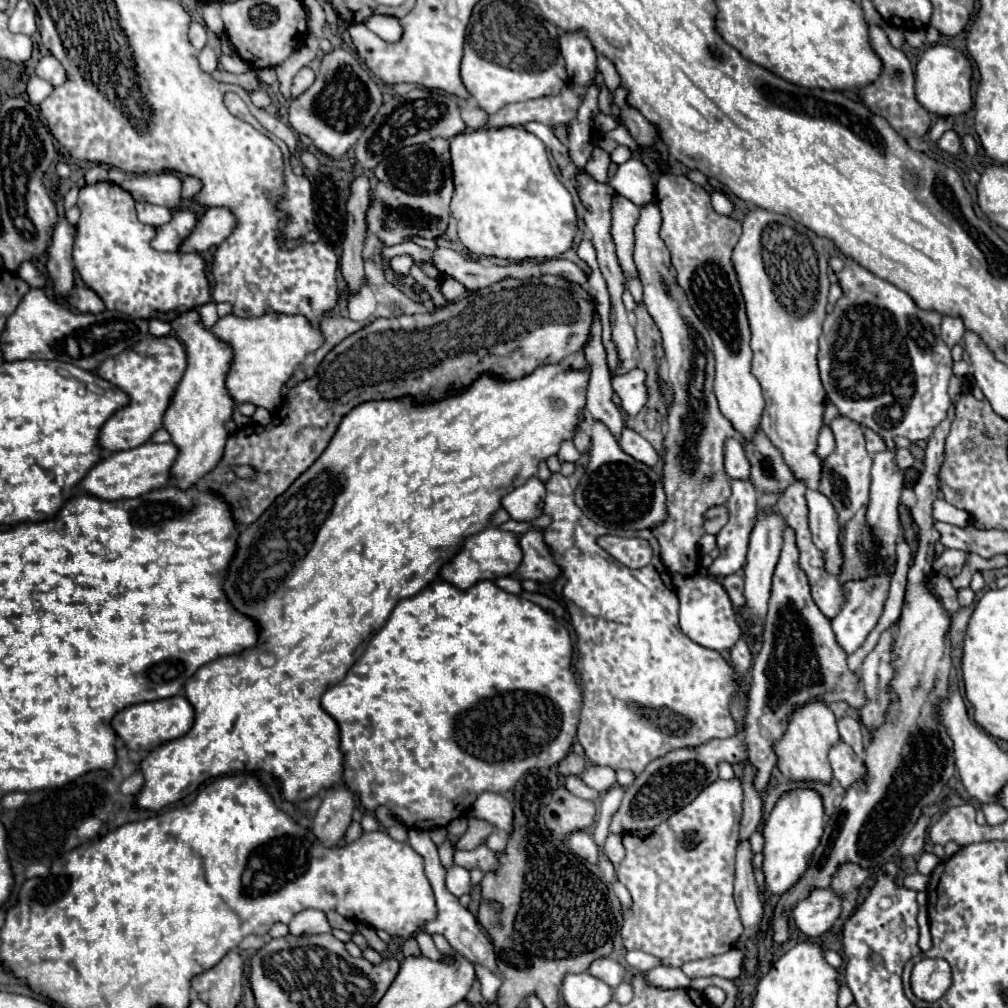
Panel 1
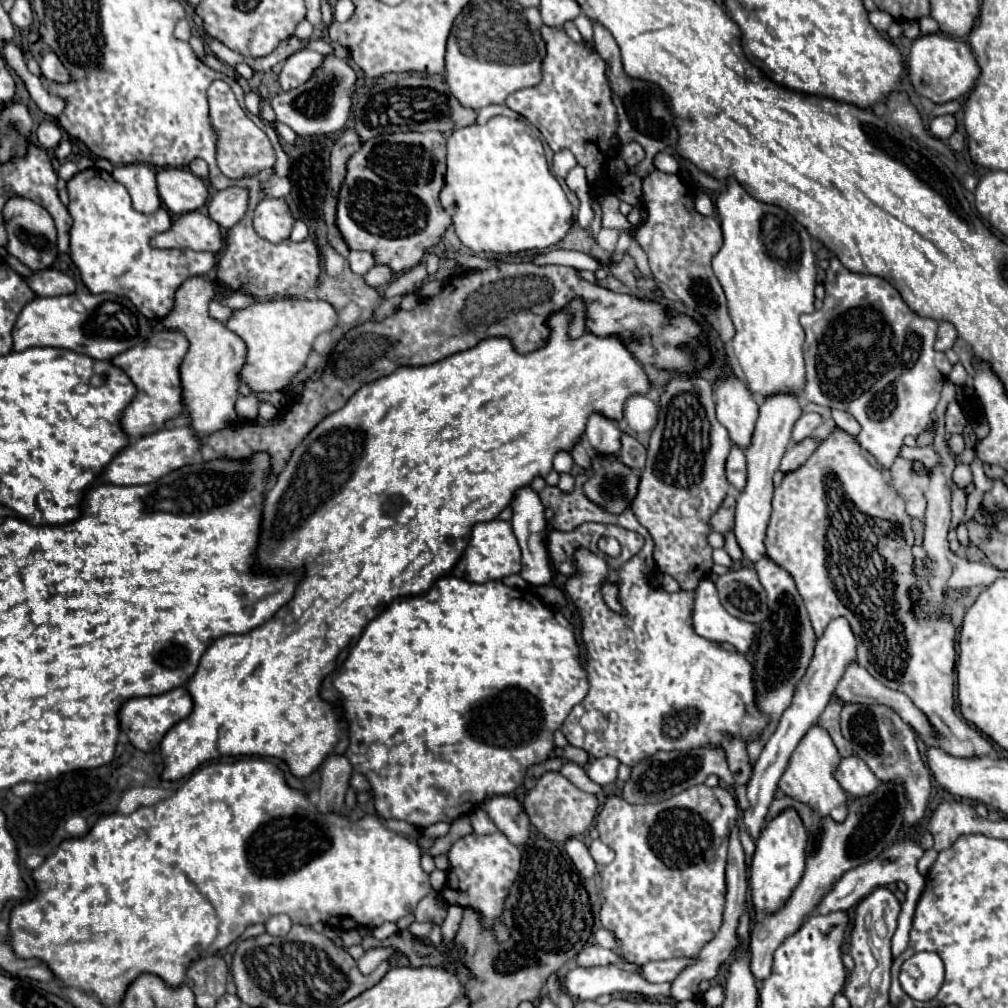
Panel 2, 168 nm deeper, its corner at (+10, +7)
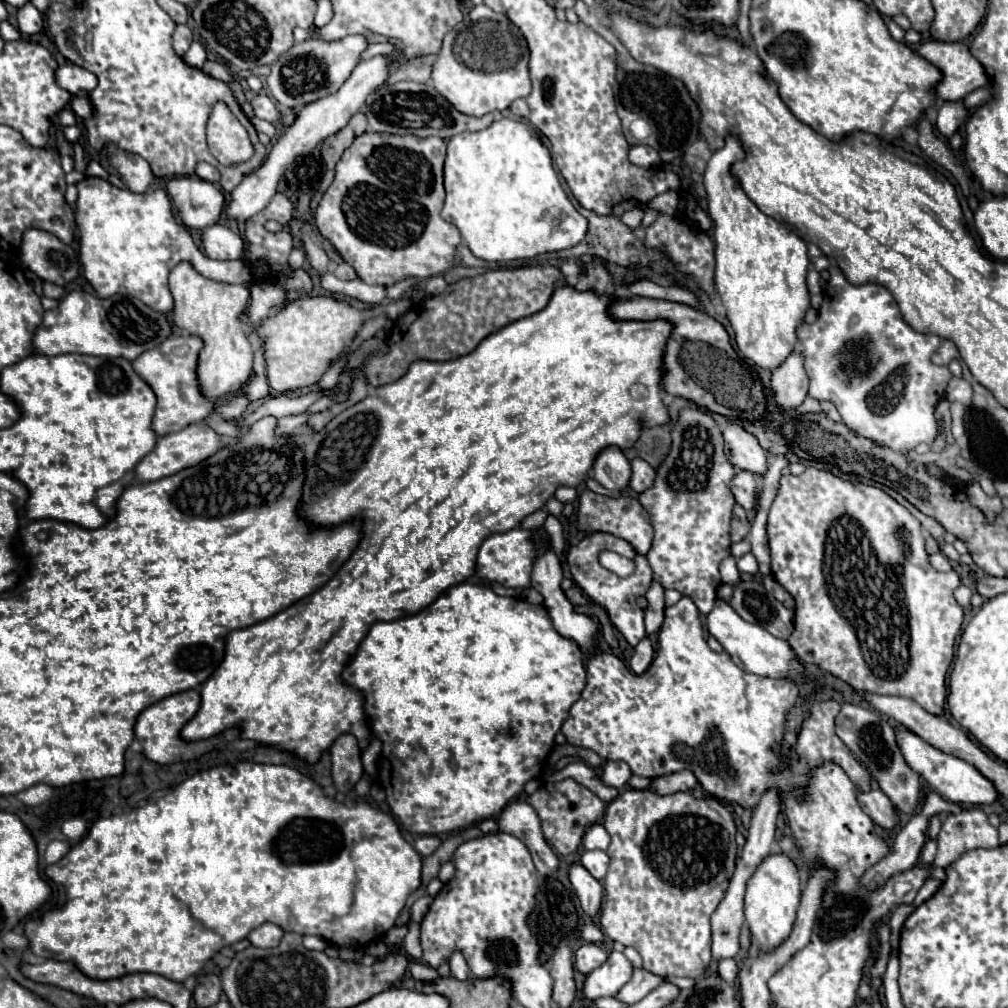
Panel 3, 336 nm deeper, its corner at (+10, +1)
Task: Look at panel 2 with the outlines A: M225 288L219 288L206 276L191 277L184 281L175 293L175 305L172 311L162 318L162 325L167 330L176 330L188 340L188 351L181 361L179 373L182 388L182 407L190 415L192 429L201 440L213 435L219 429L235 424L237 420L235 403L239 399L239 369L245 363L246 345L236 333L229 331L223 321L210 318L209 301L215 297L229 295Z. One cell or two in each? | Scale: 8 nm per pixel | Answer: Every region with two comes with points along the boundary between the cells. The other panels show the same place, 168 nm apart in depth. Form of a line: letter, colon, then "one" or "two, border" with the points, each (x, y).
A: one

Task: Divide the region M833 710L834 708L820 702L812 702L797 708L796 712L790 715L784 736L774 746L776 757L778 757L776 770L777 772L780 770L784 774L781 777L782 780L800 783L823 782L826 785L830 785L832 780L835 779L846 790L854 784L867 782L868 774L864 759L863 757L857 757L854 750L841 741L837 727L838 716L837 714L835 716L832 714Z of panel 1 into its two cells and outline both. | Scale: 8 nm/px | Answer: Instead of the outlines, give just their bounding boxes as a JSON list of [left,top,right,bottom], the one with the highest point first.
[[774,702,841,785],[828,741,868,790]]

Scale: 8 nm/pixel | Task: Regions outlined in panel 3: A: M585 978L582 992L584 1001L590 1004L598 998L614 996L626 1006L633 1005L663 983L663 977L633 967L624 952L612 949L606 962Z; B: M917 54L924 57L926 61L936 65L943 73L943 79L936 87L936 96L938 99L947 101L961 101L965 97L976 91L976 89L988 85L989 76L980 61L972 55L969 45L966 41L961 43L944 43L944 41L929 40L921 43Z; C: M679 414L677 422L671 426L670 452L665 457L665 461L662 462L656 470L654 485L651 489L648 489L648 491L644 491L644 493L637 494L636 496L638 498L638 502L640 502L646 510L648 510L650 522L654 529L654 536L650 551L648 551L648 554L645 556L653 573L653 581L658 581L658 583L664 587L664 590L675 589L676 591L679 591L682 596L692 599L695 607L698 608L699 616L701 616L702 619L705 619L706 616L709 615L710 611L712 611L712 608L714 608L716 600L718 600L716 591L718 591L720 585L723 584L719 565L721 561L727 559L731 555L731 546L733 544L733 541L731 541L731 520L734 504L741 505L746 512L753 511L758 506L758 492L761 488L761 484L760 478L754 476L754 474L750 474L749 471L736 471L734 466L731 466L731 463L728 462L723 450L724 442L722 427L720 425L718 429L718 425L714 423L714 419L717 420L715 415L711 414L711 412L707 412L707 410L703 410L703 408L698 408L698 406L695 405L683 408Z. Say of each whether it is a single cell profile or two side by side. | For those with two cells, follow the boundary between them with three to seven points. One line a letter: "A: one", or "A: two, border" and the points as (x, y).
A: two, border (634, 967), (629, 979), (613, 995)
B: one
C: two, border (737, 471), (730, 481), (730, 489), (736, 503)

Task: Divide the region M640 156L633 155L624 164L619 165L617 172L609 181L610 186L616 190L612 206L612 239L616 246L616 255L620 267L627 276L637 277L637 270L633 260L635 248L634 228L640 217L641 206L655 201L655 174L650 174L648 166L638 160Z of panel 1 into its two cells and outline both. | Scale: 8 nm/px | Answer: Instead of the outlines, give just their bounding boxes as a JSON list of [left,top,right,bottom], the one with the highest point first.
[[609,155,655,207],[612,195,641,277]]

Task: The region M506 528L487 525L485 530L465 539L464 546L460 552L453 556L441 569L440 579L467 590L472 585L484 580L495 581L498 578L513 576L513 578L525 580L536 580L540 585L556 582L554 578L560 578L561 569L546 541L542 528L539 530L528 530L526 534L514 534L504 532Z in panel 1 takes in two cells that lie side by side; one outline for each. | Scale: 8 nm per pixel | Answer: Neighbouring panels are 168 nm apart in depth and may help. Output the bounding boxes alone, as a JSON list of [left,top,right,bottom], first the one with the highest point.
[[440,525,523,590],[513,528,561,585]]

